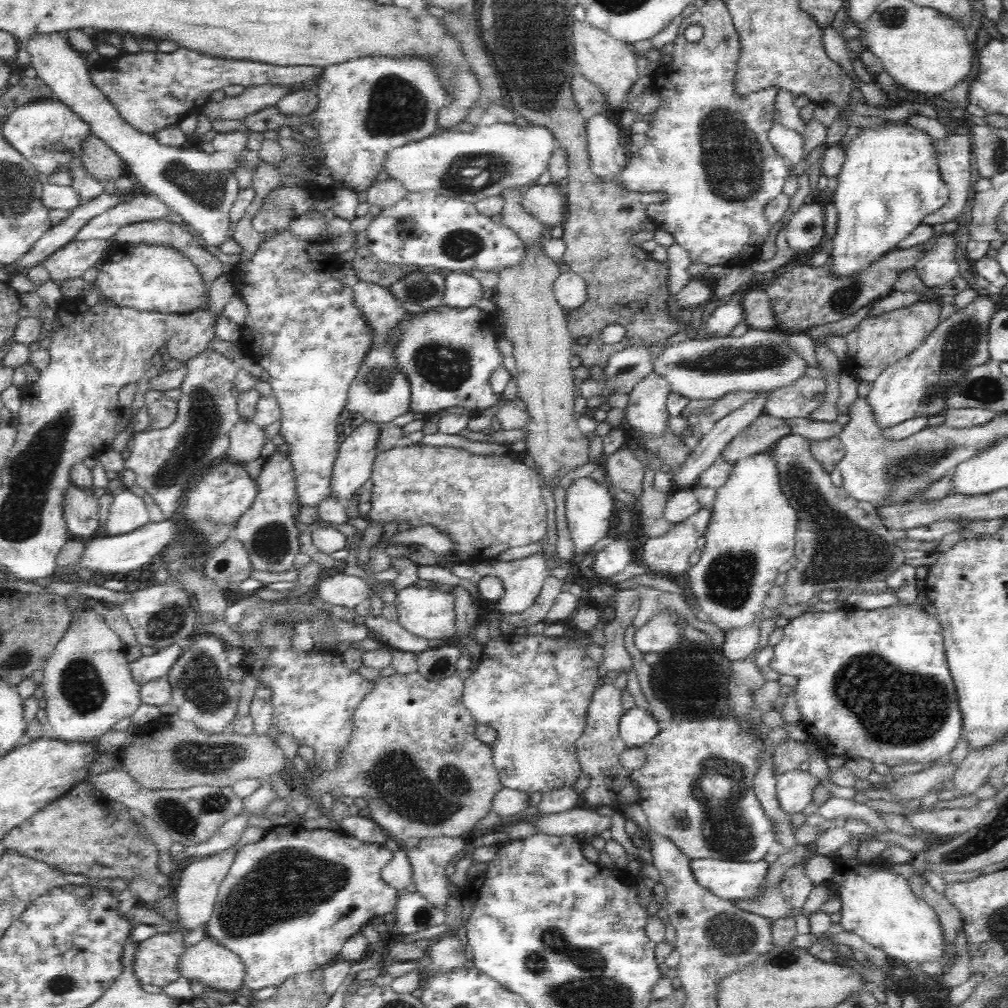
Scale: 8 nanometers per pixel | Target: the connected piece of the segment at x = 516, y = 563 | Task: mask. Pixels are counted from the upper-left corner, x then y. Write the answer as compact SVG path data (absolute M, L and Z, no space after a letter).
M540 552L518 560L479 559L491 566L488 576L502 581L505 593L495 601L496 613L520 614L530 608L541 593L548 574L546 560Z

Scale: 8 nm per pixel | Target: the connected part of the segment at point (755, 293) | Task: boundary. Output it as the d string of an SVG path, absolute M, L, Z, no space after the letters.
M760 288L748 289L742 297L742 310L745 323L749 328L773 330L776 326L770 297Z

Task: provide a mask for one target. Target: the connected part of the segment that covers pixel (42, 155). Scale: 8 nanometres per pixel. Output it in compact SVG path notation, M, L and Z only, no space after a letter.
M55 97L40 98L16 108L1 129L4 138L32 163L43 179L56 171L68 171L72 162L81 162L85 140L94 135L87 122Z

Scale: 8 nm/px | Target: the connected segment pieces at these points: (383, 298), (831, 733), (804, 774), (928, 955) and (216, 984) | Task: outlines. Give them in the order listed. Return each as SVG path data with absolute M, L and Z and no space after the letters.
M358 282L353 288L354 307L358 307L360 317L374 330L372 334L372 345L365 355L358 372L350 382L346 394L346 410L362 414L366 421L376 424L389 423L411 412L411 386L408 377L396 363L396 342L401 337L401 326L411 319L402 303L385 287L370 282Z
M921 603L887 606L876 610L862 610L843 604L841 608L831 611L810 610L808 613L788 620L783 626L783 638L773 648L774 654L769 666L778 674L794 676L798 680L798 686L796 686L796 690L793 689L792 695L802 717L799 723L808 733L810 740L816 740L820 744L822 752L842 758L861 757L870 762L874 758L880 758L882 764L890 768L900 764L932 764L934 761L948 758L958 743L963 740L964 719L962 719L962 710L958 705L958 692L956 692L945 655L943 628L937 617L927 614L924 609L925 607Z
M799 769L778 777L776 792L781 809L791 815L802 812L812 804L814 789L820 781L809 771Z
M833 854L830 857L835 862L836 872L827 886L837 889L836 896L842 900L840 922L844 927L844 932L860 936L868 944L884 951L889 958L896 958L906 964L909 962L935 963L943 959L946 945L938 915L930 905L926 904L926 901L914 895L904 875L892 874L880 868L881 863L885 863L881 856L873 861L860 860L857 857L842 860Z
M208 936L197 945L189 946L179 963L180 973L188 981L198 980L207 989L228 994L238 990L246 978L242 959Z

